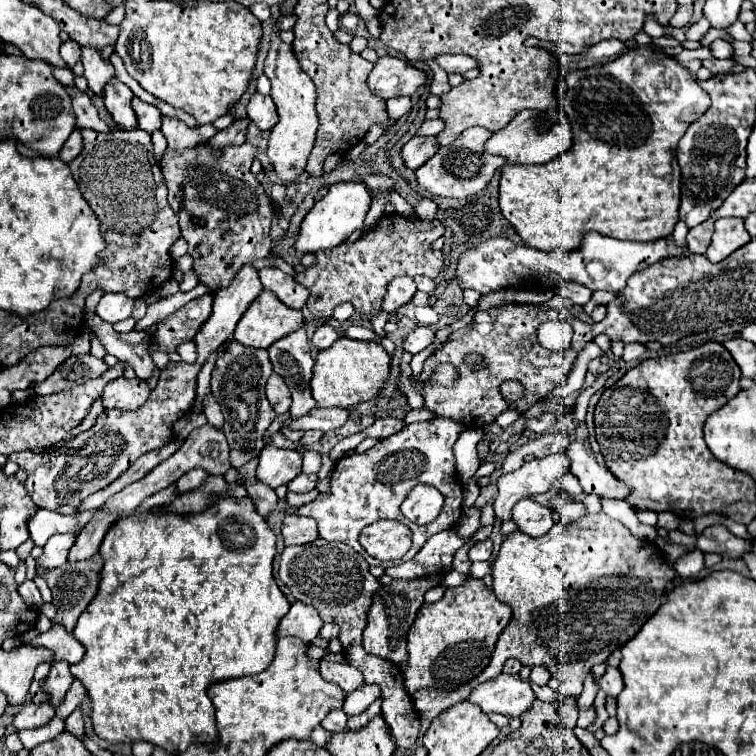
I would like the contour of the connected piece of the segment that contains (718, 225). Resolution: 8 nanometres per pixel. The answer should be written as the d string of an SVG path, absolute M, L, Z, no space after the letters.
M718 218L714 222L714 234L712 234L712 242L708 246L706 258L710 262L720 262L740 246L748 244L750 240L752 238L744 228L742 218Z

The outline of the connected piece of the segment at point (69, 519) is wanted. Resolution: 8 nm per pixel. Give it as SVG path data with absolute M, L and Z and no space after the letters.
M38 510L36 516L28 522L30 538L36 542L36 546L44 546L50 536L64 534L64 532L80 532L86 522L96 514L98 510L88 510L82 514L58 514L50 510Z

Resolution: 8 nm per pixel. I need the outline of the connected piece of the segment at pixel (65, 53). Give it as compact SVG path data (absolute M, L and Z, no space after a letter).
M66 40L66 42L62 44L62 48L60 48L60 54L62 54L64 62L72 68L76 62L80 62L80 46L78 46L78 42Z

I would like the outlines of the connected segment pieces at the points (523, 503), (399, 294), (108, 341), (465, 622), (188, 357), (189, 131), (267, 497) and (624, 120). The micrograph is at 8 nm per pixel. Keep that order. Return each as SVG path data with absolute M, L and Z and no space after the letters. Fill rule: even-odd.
M522 498L514 504L512 520L516 522L518 530L528 536L544 536L554 524L554 510L550 506L536 504L530 498Z
M394 278L388 286L388 292L382 302L382 310L388 314L396 314L396 310L404 304L408 304L416 294L416 284L412 278Z
M84 312L84 322L96 334L96 338L102 342L106 352L116 356L122 362L128 362L134 368L138 378L148 380L154 374L156 368L154 368L154 362L146 348L150 342L150 334L136 332L136 330L118 334L118 332L114 332L112 324L102 322L94 312Z
M468 578L462 586L448 588L444 598L424 604L408 632L408 668L404 686L410 694L420 688L452 692L472 682L490 662L502 630L512 618L508 604L500 602L490 588L478 578Z
M186 342L178 346L178 354L182 356L184 362L196 362L196 346L194 342Z
M162 116L162 132L164 132L166 140L168 140L168 148L184 150L184 148L196 146L196 144L206 142L208 138L212 138L216 134L216 128L210 126L210 124L200 126L200 128L188 128L178 118Z
M252 460L246 466L242 466L238 472L246 478L246 492L252 498L256 512L262 514L264 518L268 518L274 512L274 508L278 504L278 498L276 498L276 492L272 488L264 486L264 484L258 484L256 464L258 464L258 460Z
M632 48L612 62L596 64L566 76L568 88L562 96L562 110L574 132L574 144L568 152L562 152L546 164L506 164L502 168L500 210L526 246L542 252L568 254L580 248L584 234L592 230L602 236L634 242L654 242L672 234L680 206L680 166L676 160L676 146L688 126L710 108L710 96L698 86L694 74L674 58L661 53L655 54L634 78L636 52L638 50ZM654 80L668 80L666 92L670 91L670 98L666 98L666 102L658 100L661 94L654 94Z

